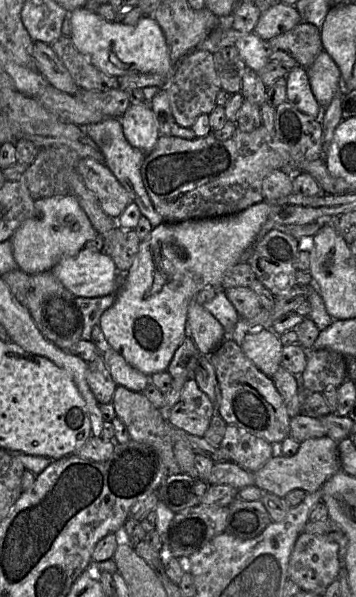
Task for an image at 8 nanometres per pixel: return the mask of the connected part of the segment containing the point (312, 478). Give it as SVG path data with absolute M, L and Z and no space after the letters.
M328 436L310 438L300 442L298 451L290 457L280 454L271 457L261 469L253 473L254 485L279 497L285 497L294 489L311 493L320 489L326 480L340 470L338 441Z

